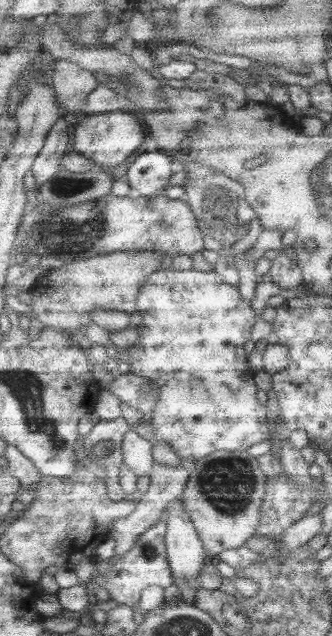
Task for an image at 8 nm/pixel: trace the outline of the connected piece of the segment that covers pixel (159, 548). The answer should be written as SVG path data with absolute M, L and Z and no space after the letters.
M163 518L157 526L153 526L151 530L147 530L141 536L137 546L131 552L127 552L127 556L113 556L115 566L109 574L97 574L97 572L93 574L93 580L99 582L99 586L109 592L113 602L117 602L119 606L139 610L141 596L143 596L145 588L159 584L165 590L165 588L175 584L175 574L173 574L173 568L169 564L169 552L167 552L167 544L165 544L167 532L169 532L169 526L167 526L167 520Z

